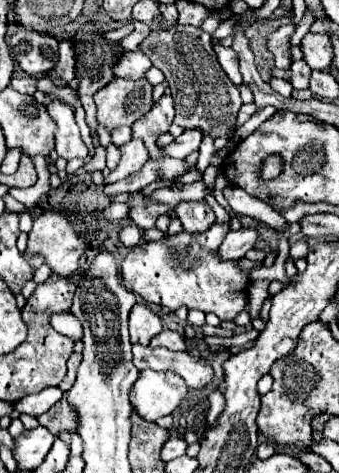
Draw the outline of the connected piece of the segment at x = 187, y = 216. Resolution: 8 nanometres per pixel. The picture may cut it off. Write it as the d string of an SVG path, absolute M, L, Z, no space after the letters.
M182 201L174 207L178 219L188 233L204 233L214 223L214 211L206 201Z

